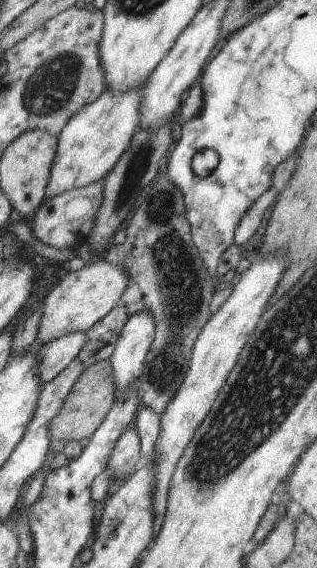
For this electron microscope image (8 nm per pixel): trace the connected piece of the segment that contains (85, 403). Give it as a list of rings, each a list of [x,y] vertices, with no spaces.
[[[110,359],[101,360],[83,370],[78,380],[73,384],[64,404],[58,413],[48,423],[51,440],[82,440],[91,438],[96,429],[102,424],[112,404],[116,401],[115,385],[113,384],[113,368]]]

